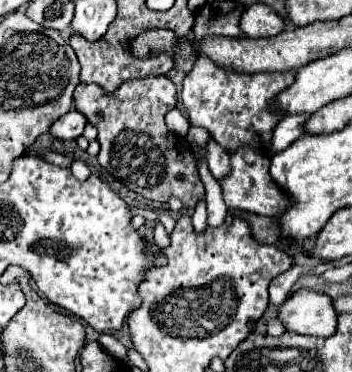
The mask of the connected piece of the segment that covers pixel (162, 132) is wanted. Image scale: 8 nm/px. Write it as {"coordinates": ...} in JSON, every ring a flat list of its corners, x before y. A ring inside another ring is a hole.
{"coordinates":[[152,75,122,83,114,95,106,95,96,85,80,83,74,89,74,103,80,113,98,127,98,163,134,193,166,203,172,195,186,207,204,201,204,185,198,177,196,157,186,139,172,139,164,115,176,107,176,85,166,75]]}

